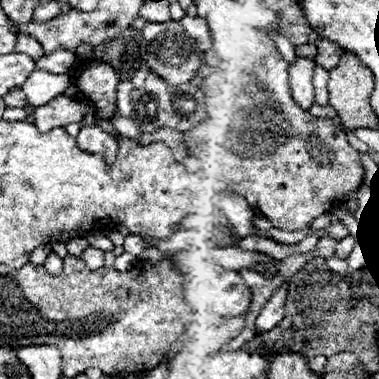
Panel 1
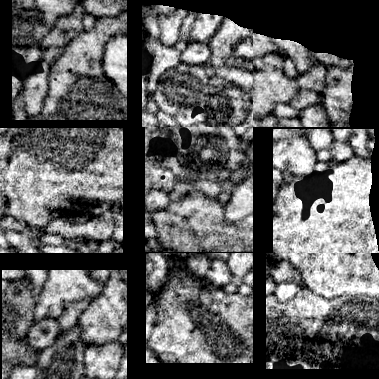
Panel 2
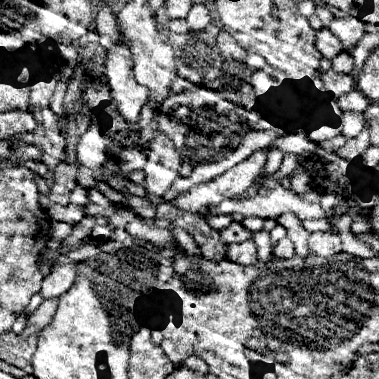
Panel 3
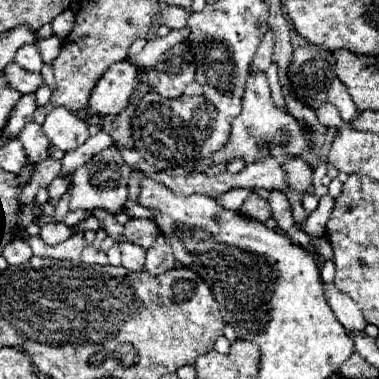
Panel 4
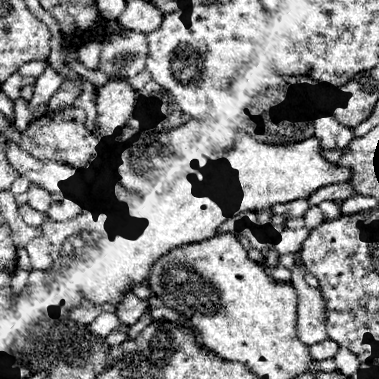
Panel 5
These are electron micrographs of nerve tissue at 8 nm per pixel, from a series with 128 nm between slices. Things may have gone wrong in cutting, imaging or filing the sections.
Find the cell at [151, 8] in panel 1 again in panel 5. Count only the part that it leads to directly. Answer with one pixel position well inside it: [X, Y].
[125, 54]

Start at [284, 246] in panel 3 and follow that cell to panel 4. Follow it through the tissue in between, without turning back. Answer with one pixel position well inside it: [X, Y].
[97, 257]

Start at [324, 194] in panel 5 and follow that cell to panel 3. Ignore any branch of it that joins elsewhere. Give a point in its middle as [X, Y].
[278, 329]

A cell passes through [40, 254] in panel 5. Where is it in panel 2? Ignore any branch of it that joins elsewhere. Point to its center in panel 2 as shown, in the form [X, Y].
[285, 292]

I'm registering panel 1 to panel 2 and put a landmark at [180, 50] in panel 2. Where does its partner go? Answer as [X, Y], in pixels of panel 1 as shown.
[173, 10]

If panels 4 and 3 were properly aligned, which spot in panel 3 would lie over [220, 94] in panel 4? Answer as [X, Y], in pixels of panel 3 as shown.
[158, 94]

